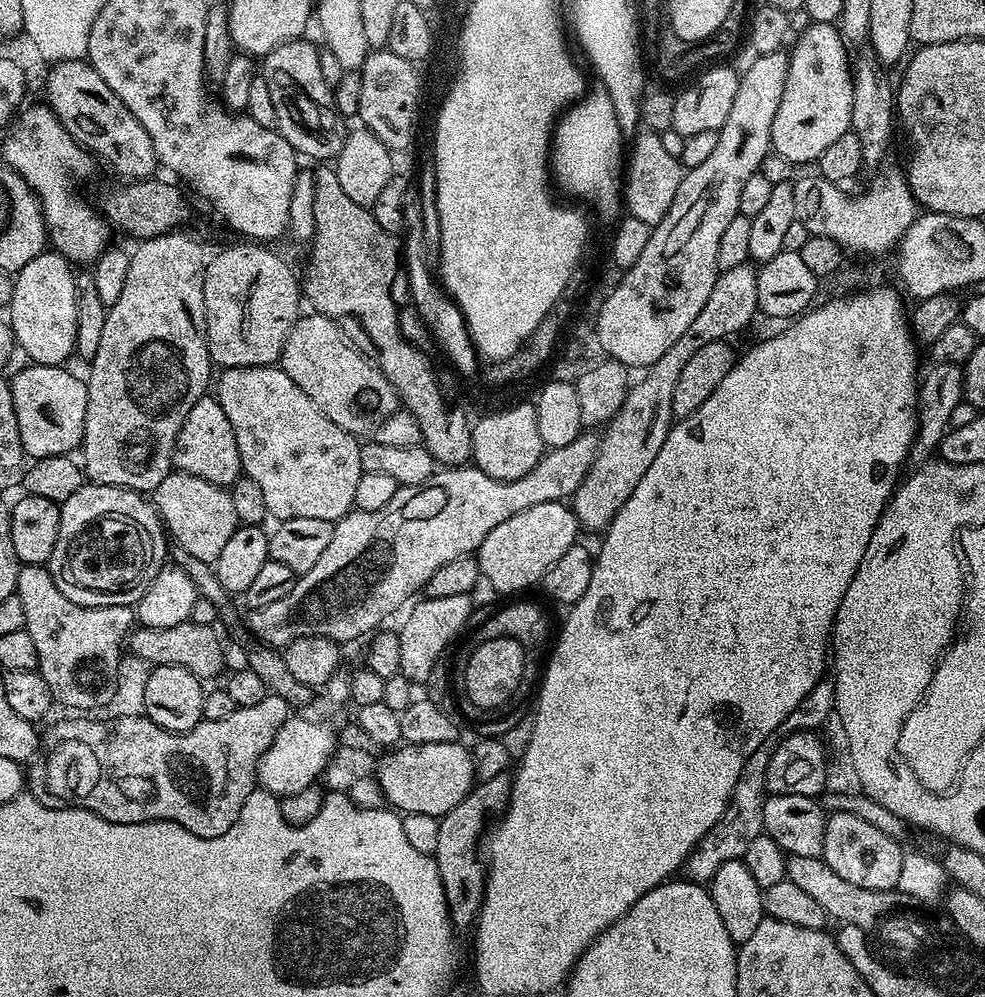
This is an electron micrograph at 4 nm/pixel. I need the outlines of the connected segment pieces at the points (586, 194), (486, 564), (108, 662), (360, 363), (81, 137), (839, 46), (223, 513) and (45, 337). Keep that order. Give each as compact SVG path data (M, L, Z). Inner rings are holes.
M593 83L589 90L571 105L557 121L550 144L550 170L555 185L568 194L588 202L595 210L597 218L609 226L615 225L622 214L622 187L624 177L624 137L615 117L614 104L604 84Z
M542 502L530 506L530 510L514 514L514 518L502 522L502 526L494 526L494 530L486 534L486 538L475 553L476 561L480 563L481 577L486 584L488 580L489 586L496 592L520 592L531 584L539 585L544 579L546 570L550 570L550 566L554 566L554 562L558 562L558 558L562 558L562 554L566 554L566 550L570 550L570 546L577 543L576 532L578 533L576 516L567 503Z
M26 564L23 565L18 574L18 586L16 587L16 595L22 598L22 606L26 610L26 622L24 623L24 631L30 634L30 639L34 641L34 650L38 650L38 671L42 674L42 678L46 678L46 686L50 686L50 694L53 701L57 705L65 704L68 708L81 708L81 713L88 714L91 708L107 709L108 704L114 697L114 692L118 686L119 668L121 666L122 651L126 641L133 631L134 625L137 623L136 613L127 604L122 606L78 606L78 602L70 602L70 598L66 598L66 594L62 594L58 590L58 586L54 586L54 578L49 574L47 567L43 564Z
M319 314L311 315L301 315L290 330L278 367L306 390L314 406L318 406L334 426L342 426L342 430L353 434L371 433L401 407L394 386L369 357L349 343L336 321Z
M87 59L58 62L47 70L47 107L55 112L62 126L83 148L87 148L101 165L109 164L125 181L143 180L155 173L152 171L158 168L158 161L150 134L142 130L142 122L126 110L122 98L102 82L102 74L98 74Z
M809 23L809 28L795 40L790 48L786 86L782 90L782 102L778 102L778 114L774 114L772 127L771 151L786 158L795 166L815 165L822 158L822 153L852 126L852 71L849 49L840 36L840 29L835 23Z
M179 470L169 472L162 482L158 482L154 507L167 535L176 539L175 547L186 550L186 554L194 554L194 558L210 565L215 565L218 554L222 554L226 542L230 542L230 534L234 534L240 524L238 514L234 514L231 491L227 487Z
M45 250L38 253L34 258L30 258L30 262L26 262L26 266L22 266L19 272L15 273L12 285L10 287L10 299L6 312L6 319L12 326L12 339L29 357L27 358L33 364L54 364L57 366L65 363L64 359L69 355L70 357L76 350L76 287L74 286L74 268L69 260L61 256L55 250Z

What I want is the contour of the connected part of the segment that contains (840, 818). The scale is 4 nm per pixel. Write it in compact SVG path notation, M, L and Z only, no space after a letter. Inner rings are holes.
M834 812L826 822L826 838L824 839L823 859L834 874L846 878L846 882L854 882L854 886L866 886L866 890L895 889L899 882L903 856L906 853L901 841L890 838L878 830L878 826L870 826L870 822L858 818L858 814Z

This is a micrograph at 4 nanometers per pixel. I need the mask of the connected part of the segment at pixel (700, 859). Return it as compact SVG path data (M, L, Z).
M766 743L747 759L746 766L743 767L742 774L739 775L739 781L736 783L732 799L729 801L729 806L723 817L705 834L703 839L700 840L699 846L688 856L686 872L693 881L711 881L716 871L722 867L722 864L743 859L750 843L754 842L754 838L763 833L762 815L768 797L766 768L772 757L772 750L773 745Z

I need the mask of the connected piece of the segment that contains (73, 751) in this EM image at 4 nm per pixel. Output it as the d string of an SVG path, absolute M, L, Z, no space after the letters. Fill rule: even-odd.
M269 694L258 702L258 706L246 706L245 708L236 708L226 718L221 720L201 720L190 730L185 732L168 732L164 728L159 728L153 720L147 716L141 715L136 717L105 718L106 720L88 720L92 718L80 718L84 720L72 720L69 724L64 724L56 732L56 741L47 748L43 753L44 765L41 766L40 772L44 775L44 788L52 796L57 796L57 801L63 802L68 806L78 808L89 808L94 814L106 818L110 822L119 824L141 824L147 820L172 820L178 826L190 830L190 834L198 834L198 838L218 838L234 826L238 814L242 810L242 802L252 793L252 789L257 787L256 767L260 765L262 754L270 746L270 742L278 734L278 730L284 723L290 719L290 705L288 701L275 694Z

